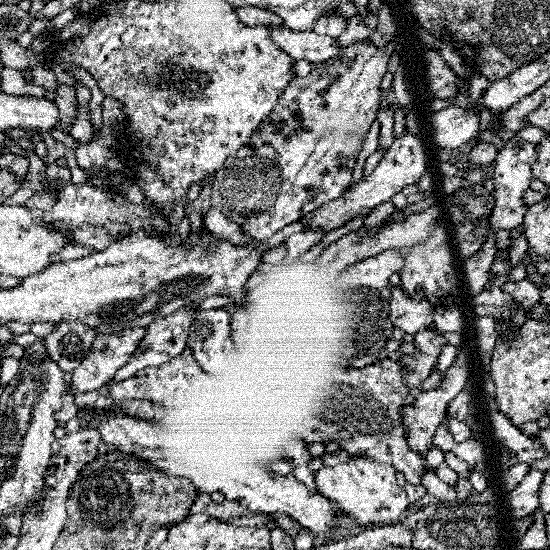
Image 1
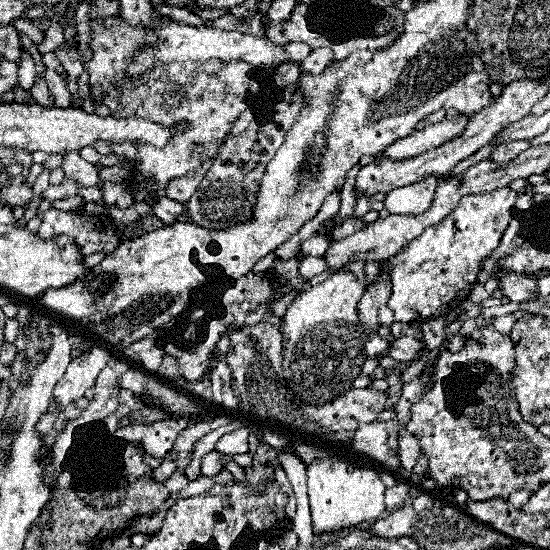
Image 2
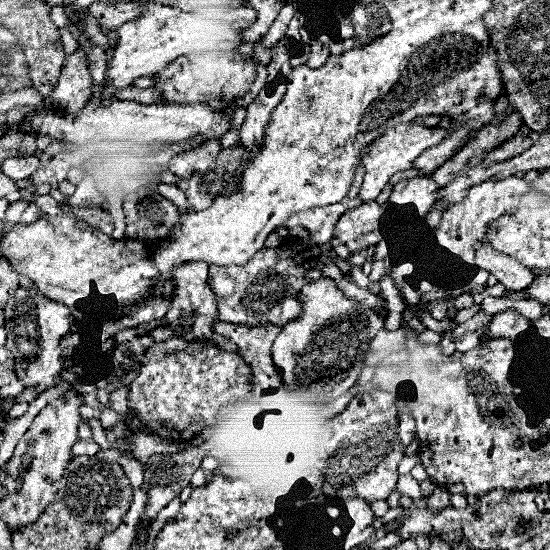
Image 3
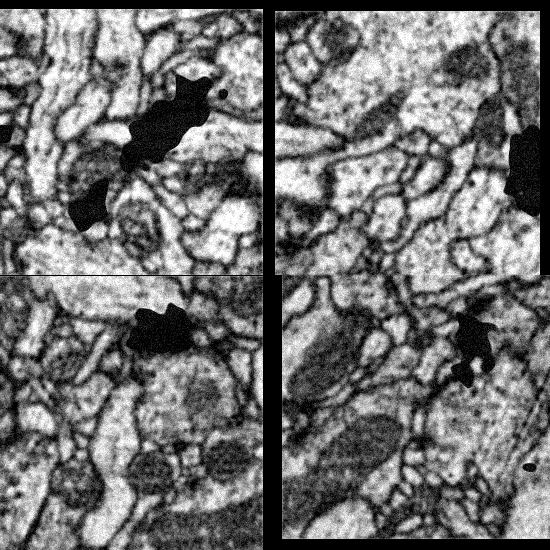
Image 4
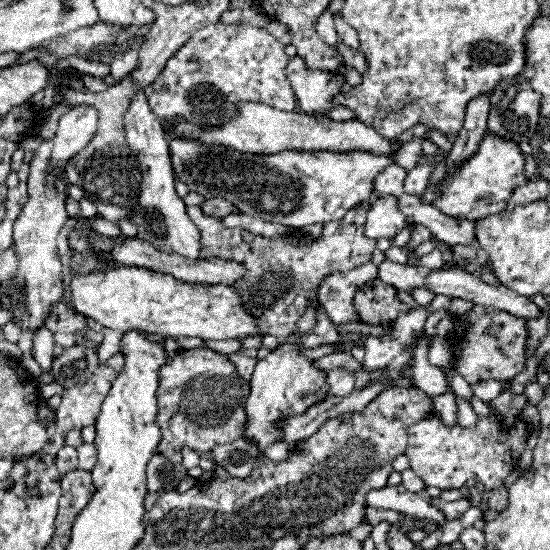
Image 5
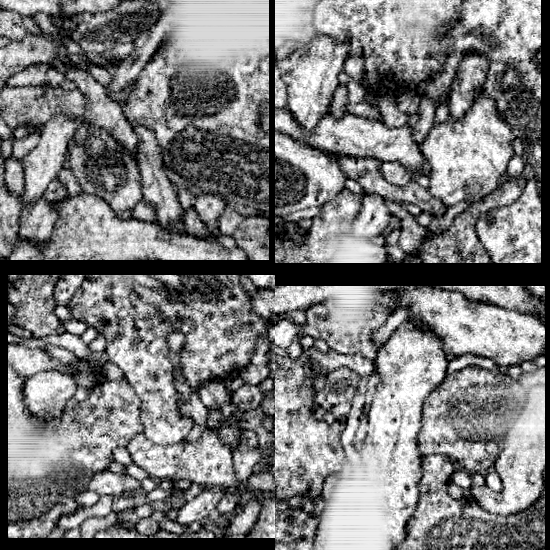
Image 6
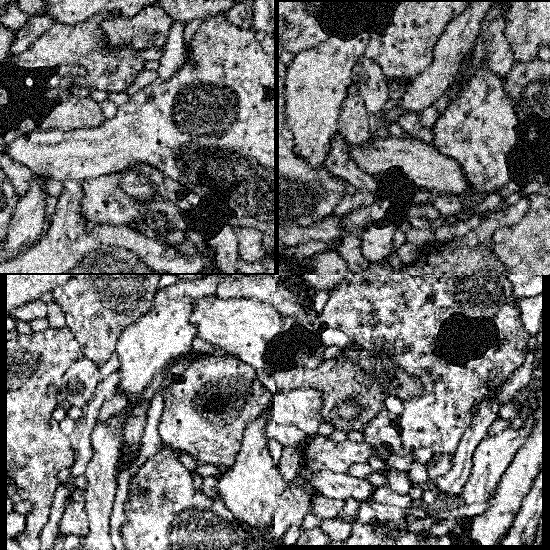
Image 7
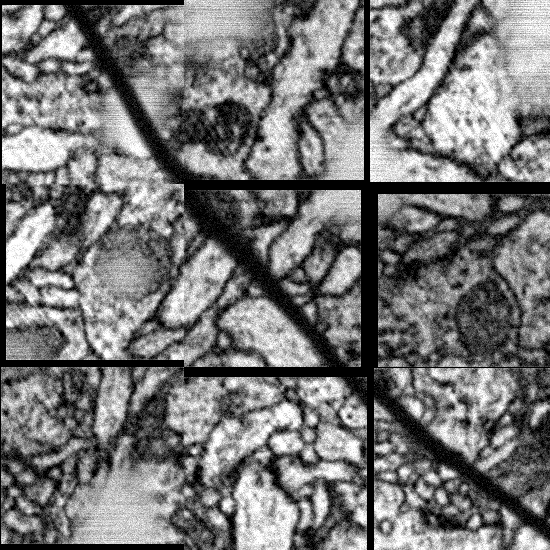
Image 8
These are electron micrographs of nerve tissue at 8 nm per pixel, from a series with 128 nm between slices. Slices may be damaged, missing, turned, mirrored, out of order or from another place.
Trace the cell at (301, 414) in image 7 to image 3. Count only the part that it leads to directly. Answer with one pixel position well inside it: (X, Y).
(386, 343)

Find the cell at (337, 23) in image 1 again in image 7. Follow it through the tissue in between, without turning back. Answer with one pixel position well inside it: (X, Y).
(317, 79)

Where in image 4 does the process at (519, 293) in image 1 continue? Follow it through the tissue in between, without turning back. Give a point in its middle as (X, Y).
(460, 252)

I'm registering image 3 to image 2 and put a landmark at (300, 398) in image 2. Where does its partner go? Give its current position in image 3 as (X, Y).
(309, 377)

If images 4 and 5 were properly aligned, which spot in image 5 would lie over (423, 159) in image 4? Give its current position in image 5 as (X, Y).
(434, 149)

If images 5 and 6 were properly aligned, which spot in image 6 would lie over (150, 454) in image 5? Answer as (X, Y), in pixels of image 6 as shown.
(419, 465)

